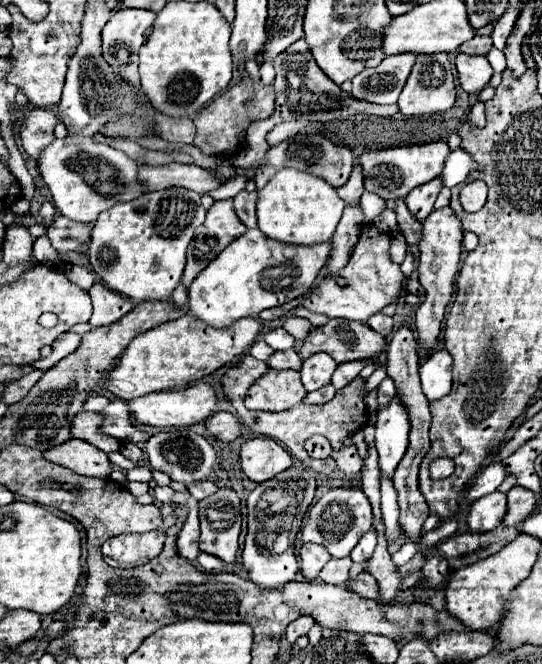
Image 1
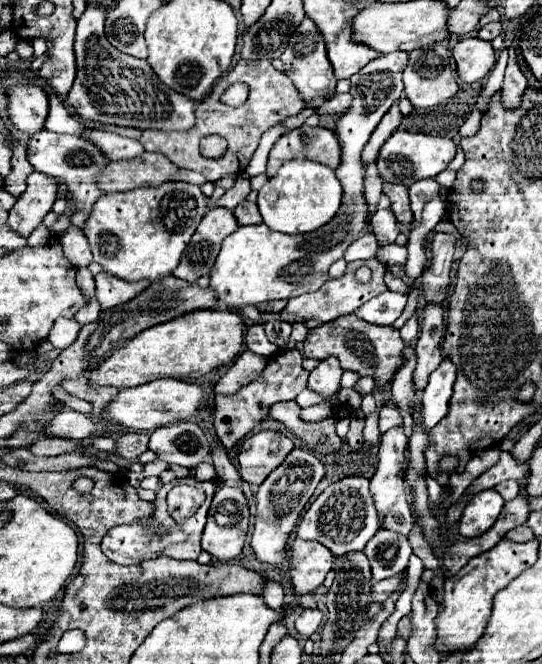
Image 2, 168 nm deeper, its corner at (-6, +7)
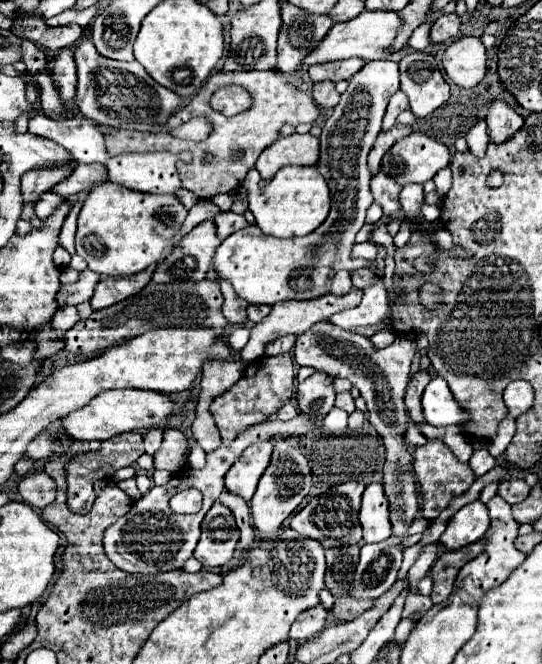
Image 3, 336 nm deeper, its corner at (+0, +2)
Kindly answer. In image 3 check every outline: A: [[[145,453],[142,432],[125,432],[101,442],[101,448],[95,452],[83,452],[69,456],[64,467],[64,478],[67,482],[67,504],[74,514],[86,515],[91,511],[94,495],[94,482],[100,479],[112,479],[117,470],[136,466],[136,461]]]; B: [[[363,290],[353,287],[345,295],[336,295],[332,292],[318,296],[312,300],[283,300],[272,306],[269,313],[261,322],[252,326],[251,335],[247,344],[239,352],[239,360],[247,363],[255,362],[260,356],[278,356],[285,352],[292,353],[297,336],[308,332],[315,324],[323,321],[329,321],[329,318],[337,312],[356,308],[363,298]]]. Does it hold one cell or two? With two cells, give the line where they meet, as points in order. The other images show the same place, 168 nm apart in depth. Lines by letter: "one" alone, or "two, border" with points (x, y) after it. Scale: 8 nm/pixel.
A: one
B: two, border (296, 337), (292, 333), (276, 337), (264, 348), (264, 354)

